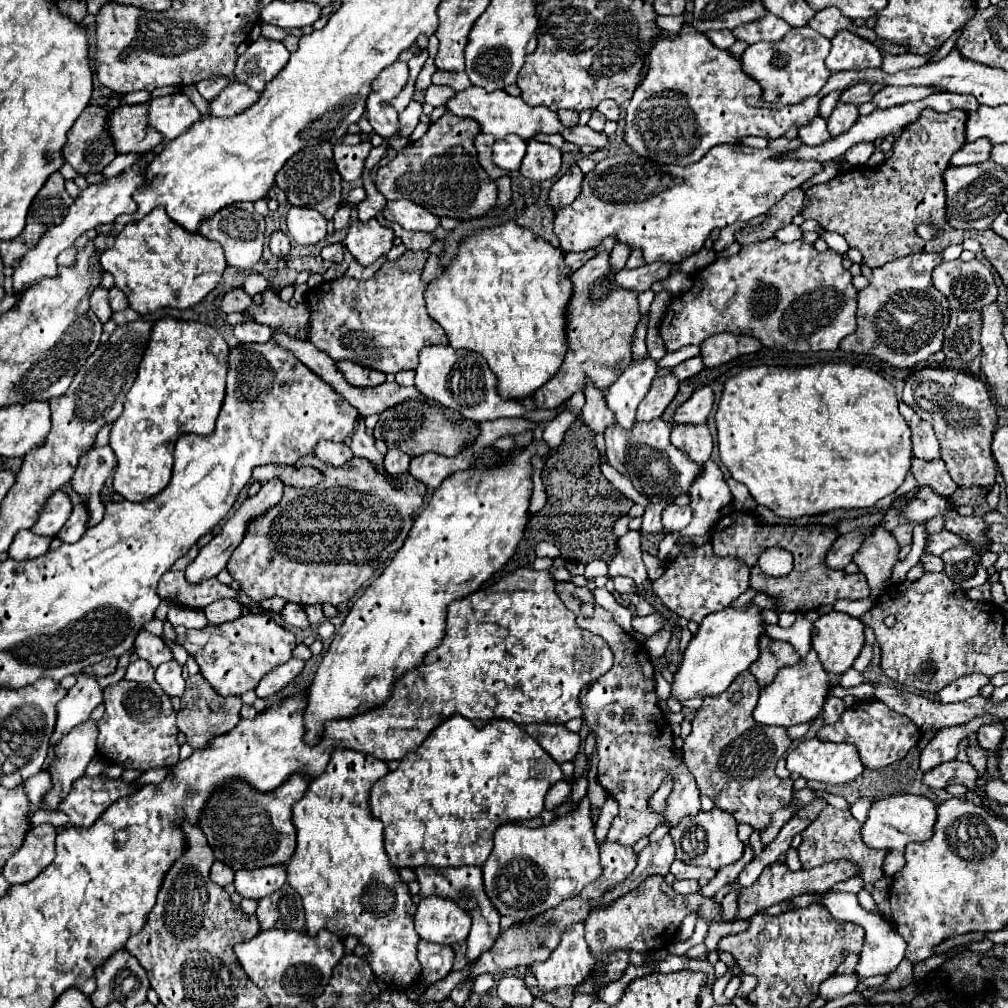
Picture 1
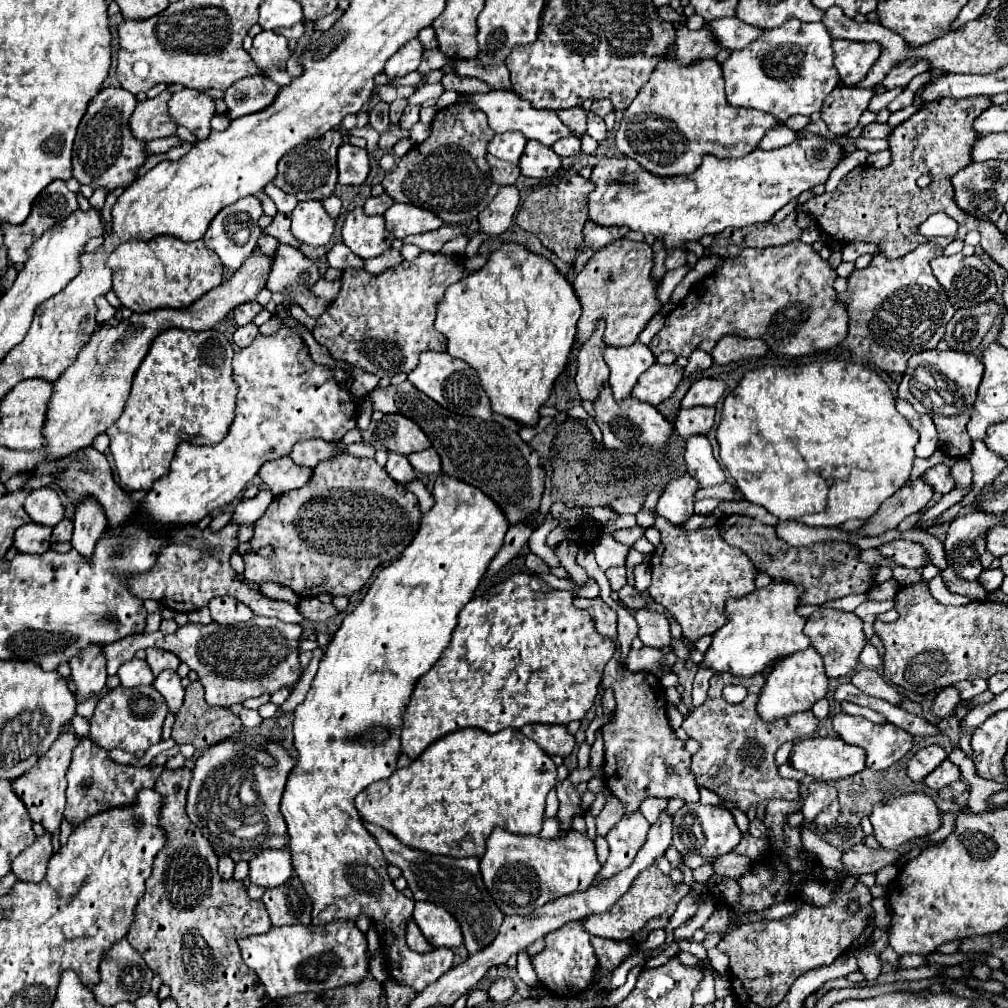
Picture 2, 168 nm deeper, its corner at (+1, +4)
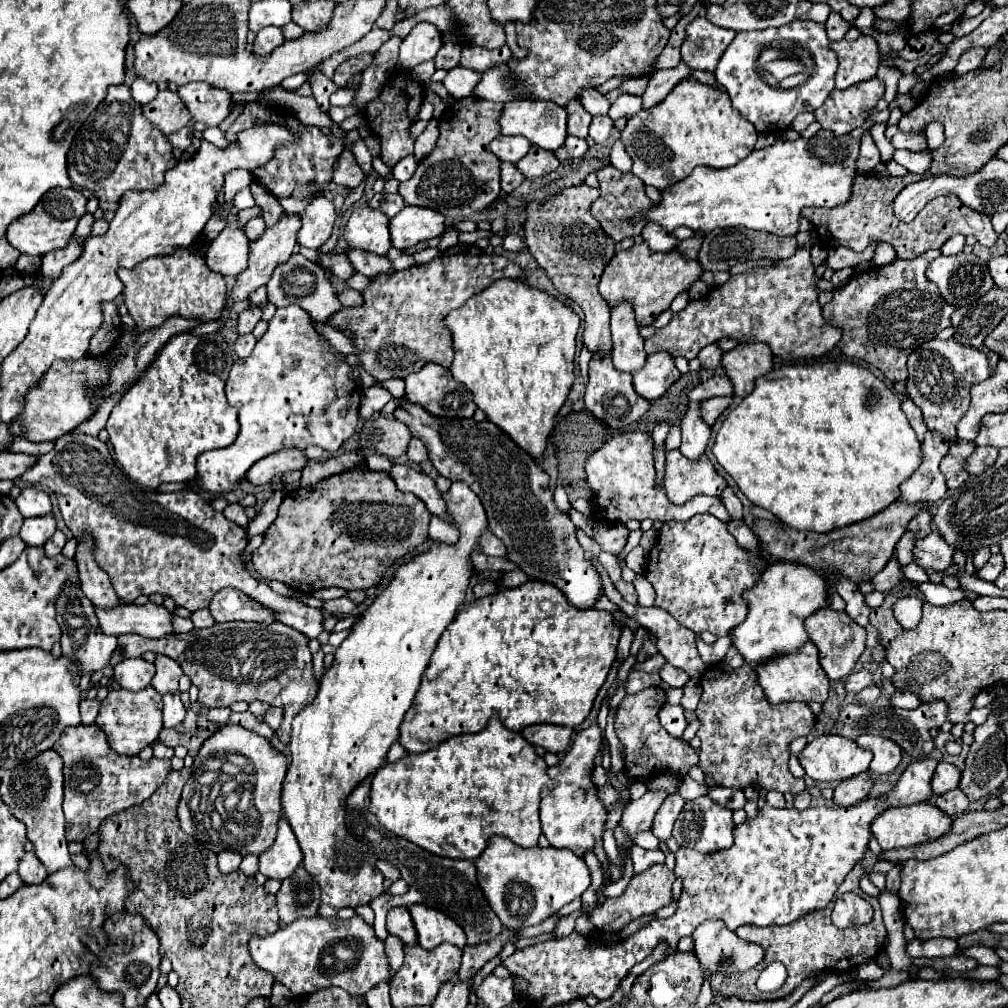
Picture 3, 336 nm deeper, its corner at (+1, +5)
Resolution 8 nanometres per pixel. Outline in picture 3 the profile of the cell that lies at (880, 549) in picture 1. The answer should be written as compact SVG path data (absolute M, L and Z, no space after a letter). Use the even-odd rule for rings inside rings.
M932 531L924 539L916 541L916 545L912 549L912 555L914 555L914 563L920 565L922 569L944 571L952 565L954 549L942 539L940 533Z

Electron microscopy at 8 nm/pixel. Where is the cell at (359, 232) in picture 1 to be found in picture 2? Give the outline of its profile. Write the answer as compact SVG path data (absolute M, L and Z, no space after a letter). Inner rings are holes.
M362 208L348 212L342 226L342 240L360 258L374 258L388 250L394 236L384 226L384 216L368 216Z

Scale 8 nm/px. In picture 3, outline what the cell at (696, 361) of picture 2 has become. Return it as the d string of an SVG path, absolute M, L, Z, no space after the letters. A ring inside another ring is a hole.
M716 343L704 347L700 353L698 353L698 361L702 365L702 369L716 369L720 365L720 357L722 357L722 351L718 349Z

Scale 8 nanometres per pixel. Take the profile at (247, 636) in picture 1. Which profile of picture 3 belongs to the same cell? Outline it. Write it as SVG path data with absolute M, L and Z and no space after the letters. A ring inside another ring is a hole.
M232 621L232 623L214 623L208 629L192 629L190 633L170 633L162 639L144 639L140 635L120 635L118 637L118 649L124 657L142 657L142 653L152 651L158 655L168 655L174 661L178 661L184 669L184 673L192 679L192 683L200 689L198 701L206 707L230 707L234 701L246 701L252 703L256 699L266 701L274 707L286 707L284 709L284 725L276 731L278 737L288 743L290 741L290 729L294 715L304 709L308 703L314 701L318 691L318 681L312 675L312 653L308 649L308 637L304 633L274 621L274 623L244 623L244 621Z

